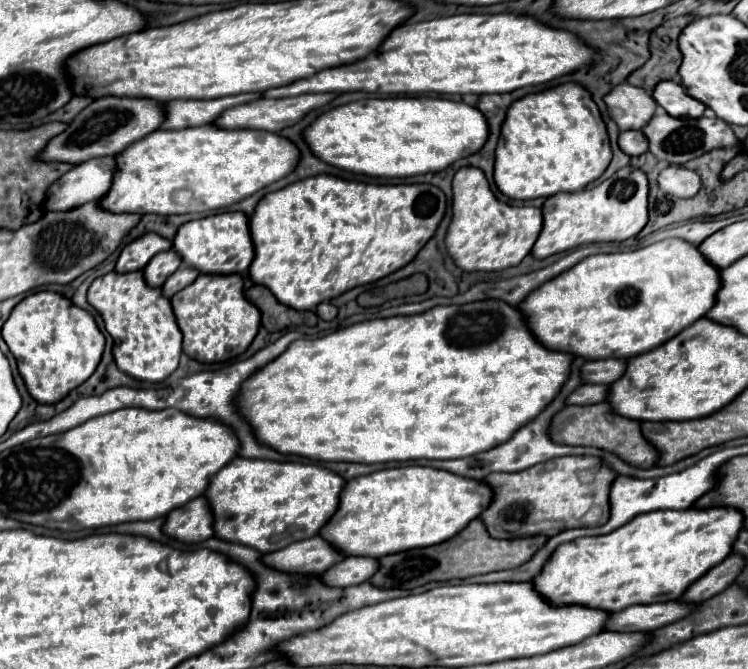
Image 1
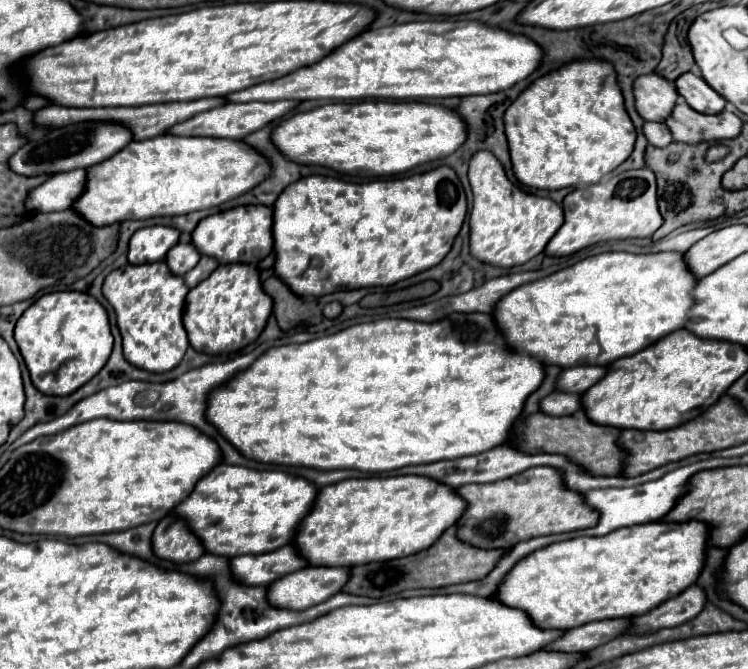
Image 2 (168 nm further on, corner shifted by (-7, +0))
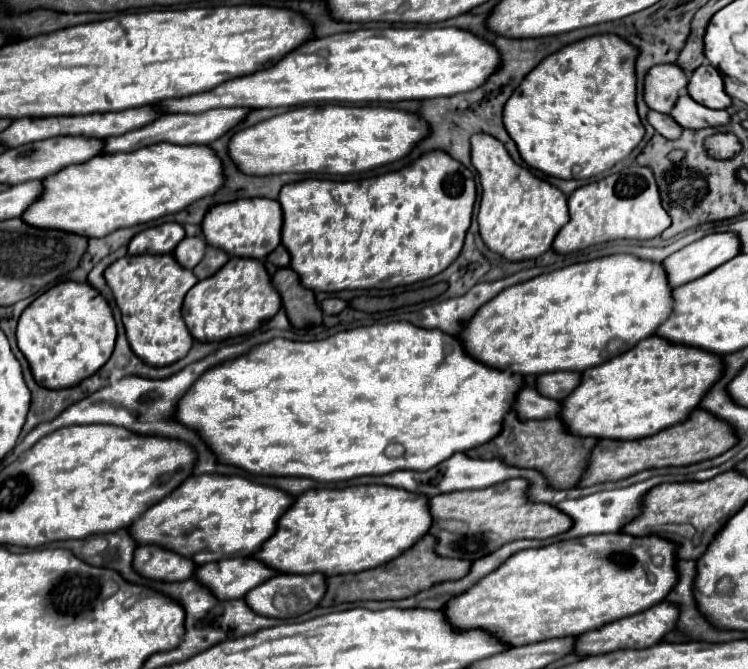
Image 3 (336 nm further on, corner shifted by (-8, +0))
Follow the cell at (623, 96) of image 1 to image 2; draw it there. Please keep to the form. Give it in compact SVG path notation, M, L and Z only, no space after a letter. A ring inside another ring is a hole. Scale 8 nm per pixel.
M651 72L639 76L633 84L637 112L647 122L663 122L673 112L673 106L679 98L675 82Z

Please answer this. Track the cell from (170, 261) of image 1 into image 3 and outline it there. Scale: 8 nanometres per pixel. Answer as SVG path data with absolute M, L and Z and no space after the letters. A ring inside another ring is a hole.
M194 236L194 238L184 238L176 248L174 248L174 258L176 262L182 266L182 268L188 268L192 270L204 256L204 248L206 248L206 242L200 238L200 236Z

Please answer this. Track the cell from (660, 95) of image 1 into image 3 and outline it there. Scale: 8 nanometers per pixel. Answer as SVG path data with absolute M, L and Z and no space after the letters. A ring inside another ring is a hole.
M704 62L700 68L696 68L690 76L688 82L688 94L702 106L708 108L728 108L732 104L732 98L726 94L724 90L724 82L718 74L718 70L714 70L714 66L710 66L708 62Z

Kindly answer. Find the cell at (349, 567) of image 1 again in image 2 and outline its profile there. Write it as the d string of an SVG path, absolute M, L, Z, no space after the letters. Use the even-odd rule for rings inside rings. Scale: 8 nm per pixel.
M307 566L269 584L269 602L289 610L307 610L337 594L349 578L347 568Z

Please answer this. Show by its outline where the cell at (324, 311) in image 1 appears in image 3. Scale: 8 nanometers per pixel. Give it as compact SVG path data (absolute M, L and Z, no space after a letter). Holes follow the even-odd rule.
M326 298L320 306L322 306L324 314L340 314L348 304L344 300L340 300L340 298Z

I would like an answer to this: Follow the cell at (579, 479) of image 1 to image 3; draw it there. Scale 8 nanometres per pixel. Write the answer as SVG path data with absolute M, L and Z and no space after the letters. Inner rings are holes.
M512 478L482 490L456 490L430 498L432 528L430 534L438 536L438 554L448 558L470 558L478 560L484 554L498 550L500 546L520 540L520 538L552 538L564 534L572 528L568 514L546 502L532 502L528 498L528 480ZM448 520L458 520L454 524L466 524L466 532L454 532L446 528Z

